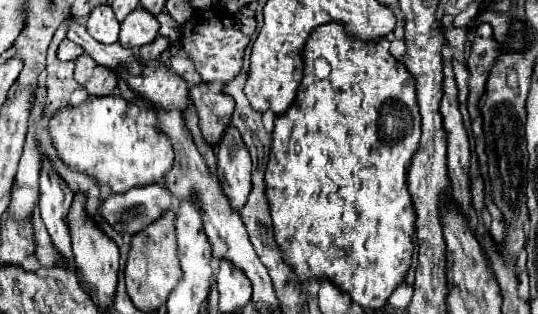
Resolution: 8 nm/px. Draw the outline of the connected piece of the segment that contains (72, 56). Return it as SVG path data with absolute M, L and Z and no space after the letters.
M62 40L62 44L58 46L58 58L60 60L76 60L80 54L82 54L84 50L78 46L78 44L74 44L74 42L70 42L70 40Z

